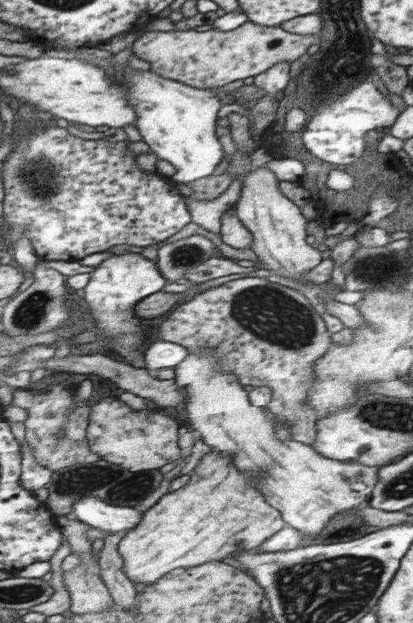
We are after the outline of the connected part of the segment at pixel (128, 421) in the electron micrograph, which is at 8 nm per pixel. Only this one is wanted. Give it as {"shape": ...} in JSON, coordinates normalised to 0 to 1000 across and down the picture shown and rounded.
{"shape":[[[262,637],[228,647],[215,684],[215,708],[225,724],[262,742],[293,745],[322,756],[387,753],[412,742],[441,735],[436,700],[443,693],[412,666],[397,666],[368,657],[329,660],[286,637]]]}

